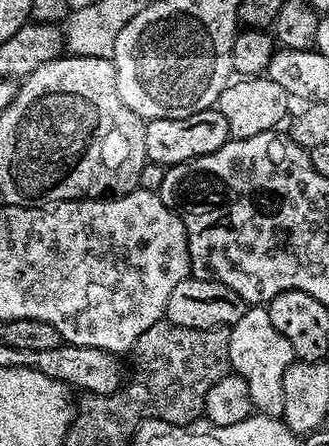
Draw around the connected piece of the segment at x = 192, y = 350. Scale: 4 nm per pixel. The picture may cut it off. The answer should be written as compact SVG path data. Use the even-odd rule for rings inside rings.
M162 319L139 335L132 357L137 374L123 389L130 403L154 409L160 420L172 425L190 425L204 414L207 391L231 371L229 329L192 329Z

